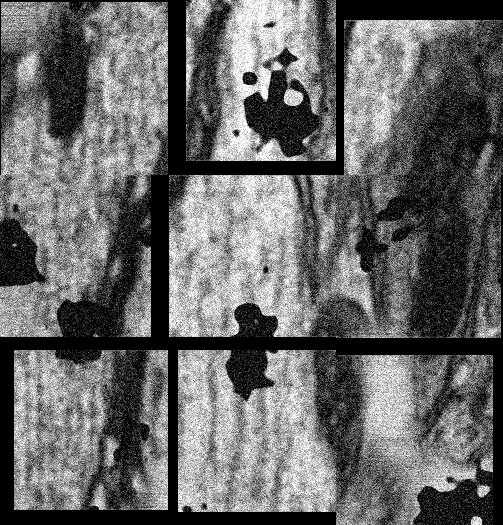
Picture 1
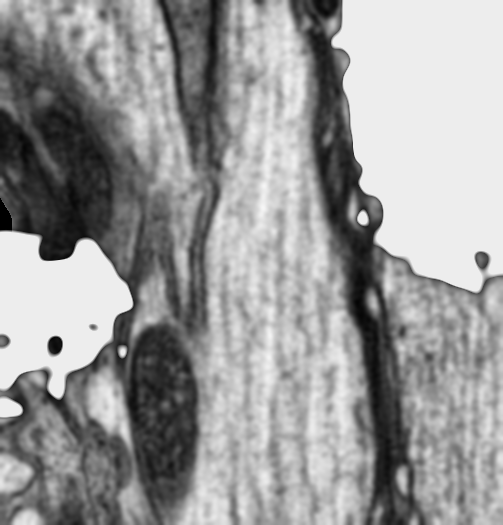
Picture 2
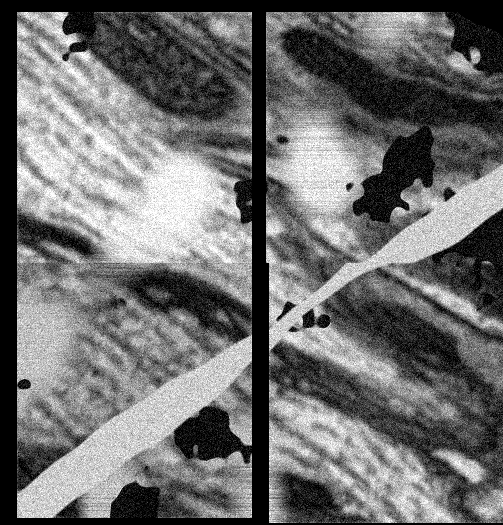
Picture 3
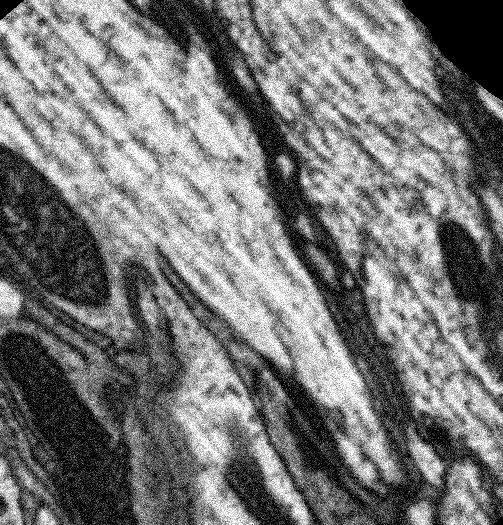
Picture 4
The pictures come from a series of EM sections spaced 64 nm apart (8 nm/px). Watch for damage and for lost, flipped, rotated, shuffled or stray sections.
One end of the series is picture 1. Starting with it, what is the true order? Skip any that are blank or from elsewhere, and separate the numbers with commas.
1, 2, 4, 3

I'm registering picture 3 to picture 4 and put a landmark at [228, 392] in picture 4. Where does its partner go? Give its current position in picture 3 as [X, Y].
[347, 234]

